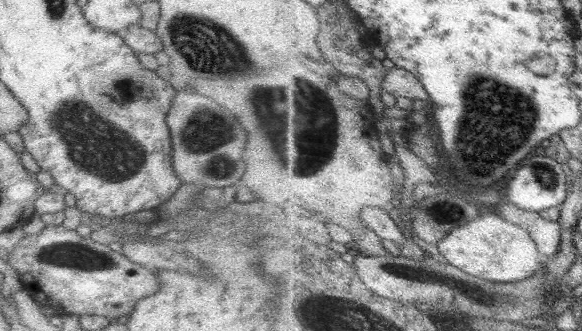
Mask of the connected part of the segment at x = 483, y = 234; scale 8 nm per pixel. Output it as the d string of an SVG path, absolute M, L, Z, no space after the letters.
M497 213L481 215L472 223L458 227L439 244L439 247L440 253L449 264L475 277L497 283L515 283L531 279L545 264L539 245L530 231Z

